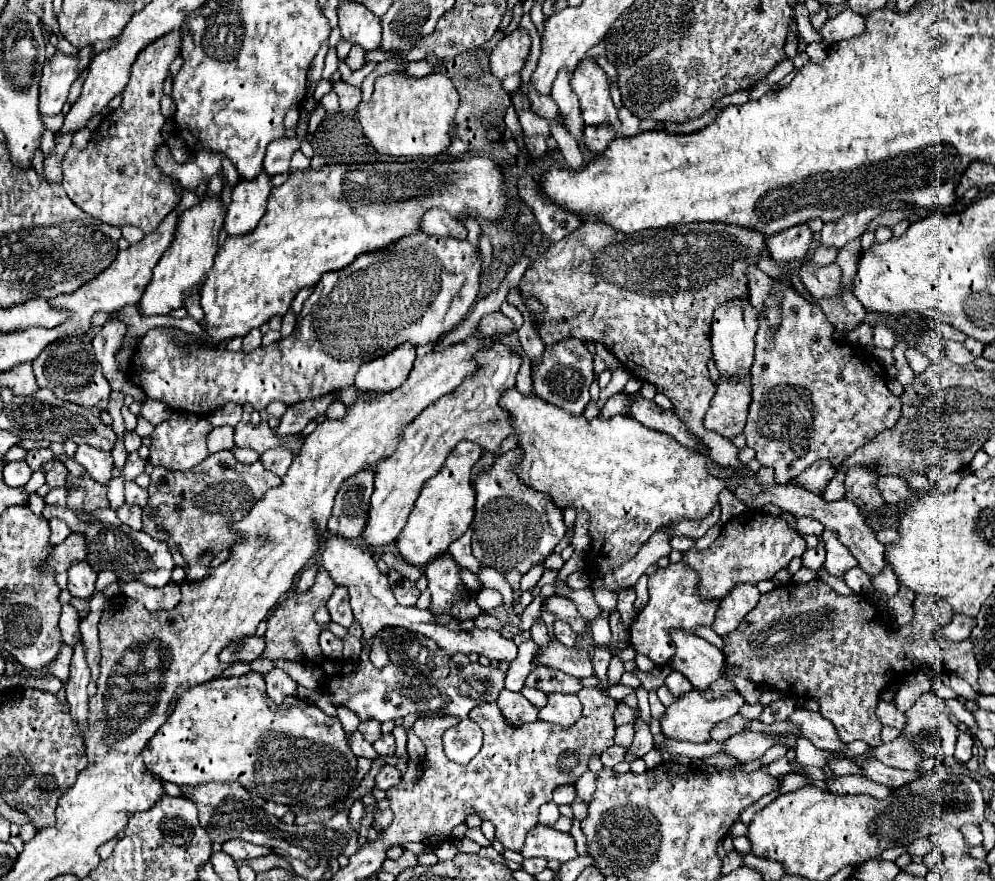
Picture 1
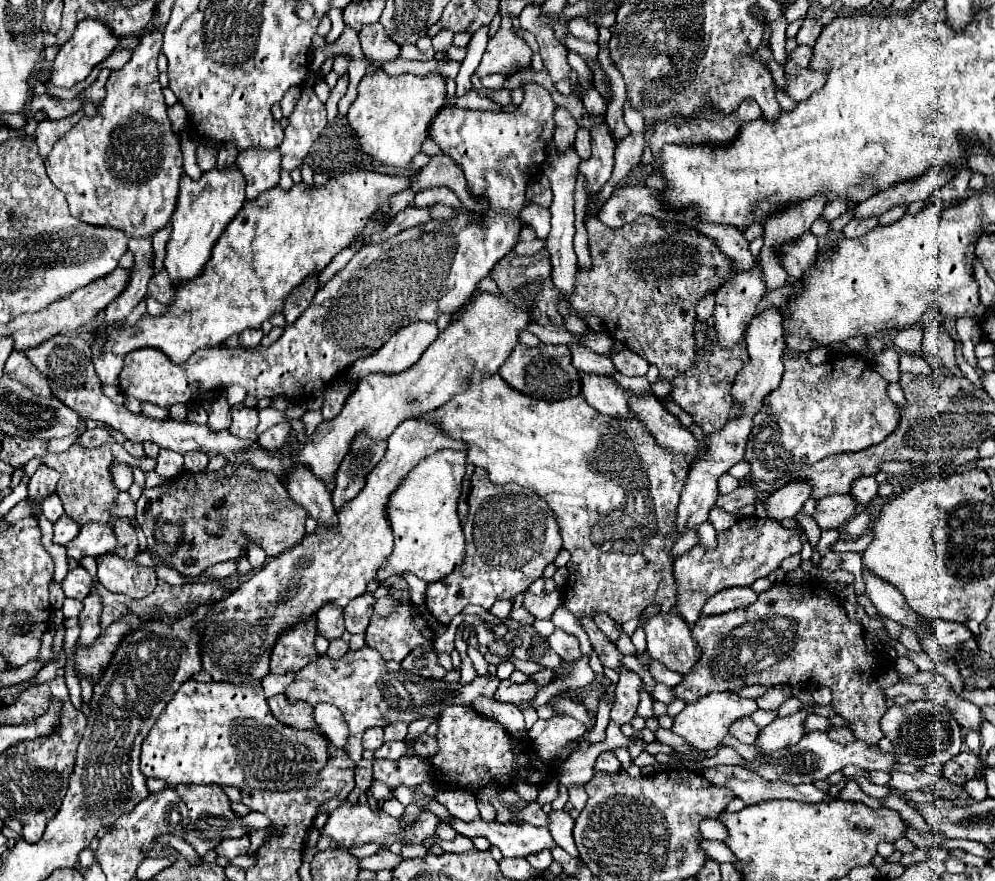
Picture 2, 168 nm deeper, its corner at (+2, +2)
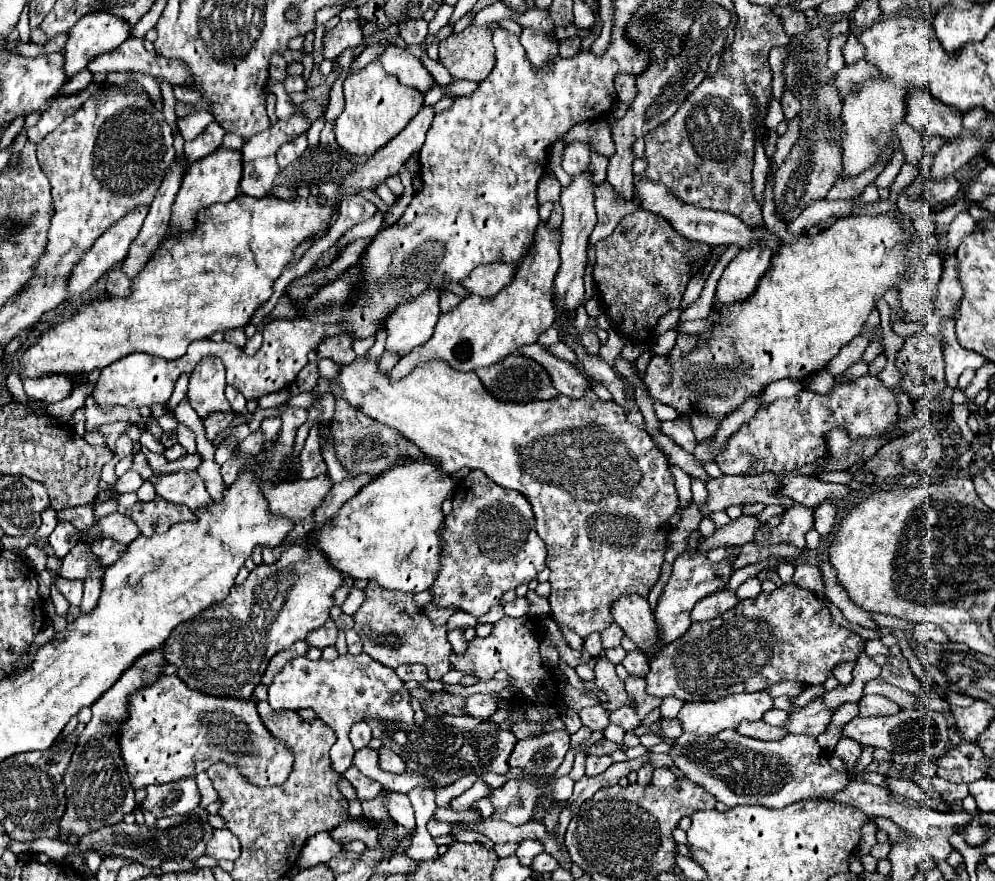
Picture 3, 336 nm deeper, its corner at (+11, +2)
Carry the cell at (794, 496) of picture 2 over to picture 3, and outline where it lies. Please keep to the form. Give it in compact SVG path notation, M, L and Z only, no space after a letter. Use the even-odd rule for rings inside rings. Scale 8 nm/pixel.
M742 515L736 521L730 521L726 527L718 529L712 537L706 537L700 551L710 547L724 547L724 545L744 545L756 537L758 527L764 523L756 515Z

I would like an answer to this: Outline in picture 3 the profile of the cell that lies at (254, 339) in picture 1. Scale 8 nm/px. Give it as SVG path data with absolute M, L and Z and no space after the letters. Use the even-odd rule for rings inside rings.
M240 327L240 329L232 329L232 331L226 331L226 333L224 333L224 339L226 339L228 343L238 345L238 347L244 347L246 341L248 341L248 337L246 337L246 333L244 333L242 327Z

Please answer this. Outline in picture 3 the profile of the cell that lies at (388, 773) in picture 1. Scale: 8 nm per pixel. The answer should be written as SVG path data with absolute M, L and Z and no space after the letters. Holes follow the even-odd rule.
M350 767L350 769L344 773L344 777L354 785L356 793L358 793L358 799L374 799L378 793L384 791L384 787L382 787L378 781L366 777L366 775L360 773L356 767Z

